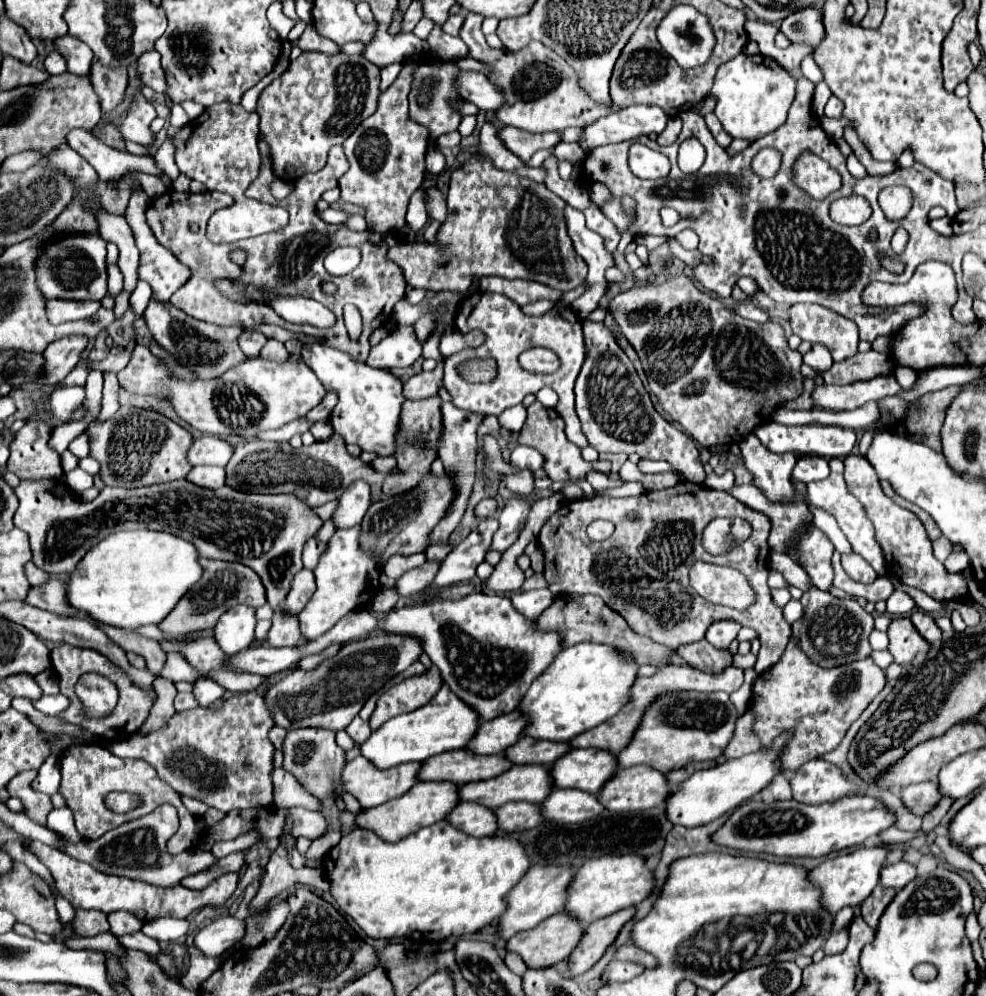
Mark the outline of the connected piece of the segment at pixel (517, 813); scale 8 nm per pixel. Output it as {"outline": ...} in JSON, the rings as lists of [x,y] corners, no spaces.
{"outline":[[[507,802],[505,806],[497,808],[495,814],[497,814],[499,830],[503,832],[531,830],[543,822],[541,806],[531,802]]]}

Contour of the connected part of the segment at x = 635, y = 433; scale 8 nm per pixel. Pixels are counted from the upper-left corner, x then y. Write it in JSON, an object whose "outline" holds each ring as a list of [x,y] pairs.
{"outline":[[[583,320],[583,336],[585,336],[585,362],[583,368],[577,376],[575,382],[575,410],[583,428],[583,434],[589,442],[589,446],[593,446],[597,452],[635,452],[641,458],[647,460],[665,460],[669,462],[677,472],[681,472],[685,476],[685,480],[689,482],[705,482],[705,470],[699,462],[699,450],[693,444],[693,440],[683,434],[681,430],[677,430],[675,426],[671,426],[667,420],[663,420],[657,410],[651,404],[649,394],[645,392],[641,380],[637,378],[637,372],[631,364],[631,360],[625,356],[625,352],[619,348],[619,344],[615,342],[611,330],[603,324],[603,322],[591,322],[591,320]]]}

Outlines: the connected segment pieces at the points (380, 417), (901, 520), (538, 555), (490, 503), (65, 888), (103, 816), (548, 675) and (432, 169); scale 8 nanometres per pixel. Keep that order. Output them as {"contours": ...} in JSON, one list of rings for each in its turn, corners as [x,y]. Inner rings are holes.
{"contours":[[[[319,342],[303,344],[303,360],[311,366],[325,388],[337,388],[339,402],[331,412],[331,424],[347,444],[357,444],[363,452],[375,452],[377,456],[395,454],[395,436],[399,432],[401,406],[405,402],[403,384],[391,372],[371,368],[353,360],[347,352],[341,352]]],[[[847,456],[845,458],[845,482],[855,498],[863,502],[873,526],[875,526],[875,538],[883,548],[883,556],[887,560],[889,574],[899,576],[905,584],[923,590],[935,600],[951,600],[955,596],[967,594],[967,580],[961,574],[949,574],[945,566],[933,556],[931,540],[925,534],[925,528],[921,520],[897,506],[891,498],[887,498],[879,486],[879,478],[873,470],[873,466],[863,456]]],[[[530,542],[530,545],[527,545],[524,553],[528,555],[531,560],[531,568],[535,573],[542,573],[544,570],[544,556],[539,545],[536,545],[537,542]]],[[[493,498],[481,500],[481,502],[477,504],[477,508],[475,508],[475,514],[477,514],[477,516],[493,516],[495,512],[497,512],[497,502],[495,502]]],[[[27,840],[25,846],[29,848],[29,852],[33,852],[53,874],[59,892],[73,904],[73,906],[81,906],[85,910],[101,910],[105,914],[109,912],[117,912],[117,910],[125,910],[131,912],[133,916],[137,916],[143,922],[155,920],[155,918],[163,918],[163,916],[173,916],[173,918],[189,918],[193,912],[203,910],[205,906],[211,908],[221,908],[235,892],[239,876],[237,872],[227,872],[223,876],[219,876],[217,880],[213,880],[207,888],[203,890],[177,890],[177,886],[171,888],[161,888],[161,886],[153,886],[147,882],[139,882],[139,880],[131,880],[125,876],[113,876],[113,874],[103,874],[97,868],[93,868],[91,864],[85,864],[81,860],[71,858],[65,852],[59,852],[55,848],[49,848],[41,842],[35,840]]],[[[91,744],[91,746],[71,746],[69,750],[65,750],[61,754],[59,766],[61,766],[61,776],[63,776],[61,778],[61,794],[65,796],[67,806],[73,810],[75,826],[77,826],[79,834],[85,840],[101,838],[111,828],[117,828],[117,826],[121,826],[121,824],[125,824],[129,820],[145,816],[145,814],[153,812],[157,806],[169,802],[169,804],[173,804],[177,808],[179,820],[181,820],[181,826],[179,826],[177,834],[173,834],[171,840],[169,840],[169,852],[179,854],[183,850],[193,848],[193,844],[201,842],[197,818],[191,816],[191,812],[183,806],[179,792],[175,792],[165,780],[161,780],[151,764],[141,762],[141,760],[115,758],[105,748],[101,748],[97,744]],[[109,792],[133,792],[133,794],[139,794],[143,798],[143,804],[133,808],[133,810],[129,810],[129,812],[125,812],[125,814],[115,814],[109,808],[105,808],[105,804],[103,804],[105,796]]],[[[581,642],[563,650],[551,668],[531,684],[519,706],[519,710],[531,718],[529,728],[523,734],[539,740],[569,742],[577,734],[613,718],[631,702],[631,686],[637,680],[637,668],[639,666],[631,656],[607,644]]],[[[433,146],[429,152],[427,152],[427,172],[437,178],[445,168],[445,158],[443,154],[437,150],[437,146]]]]}

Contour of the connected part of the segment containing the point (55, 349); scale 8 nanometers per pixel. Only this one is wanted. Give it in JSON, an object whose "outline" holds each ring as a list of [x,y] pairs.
{"outline":[[[65,336],[51,342],[43,354],[47,358],[47,378],[43,378],[43,384],[61,382],[77,366],[87,342],[87,336]]]}

